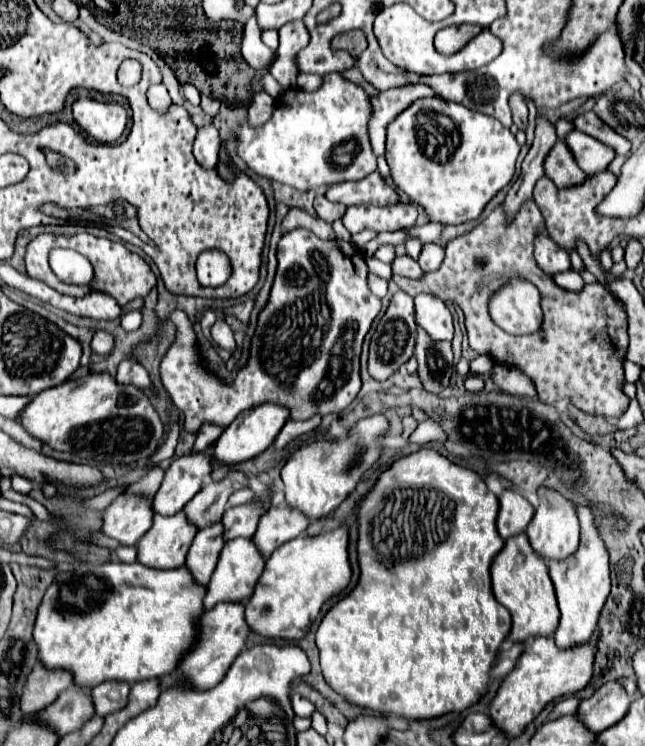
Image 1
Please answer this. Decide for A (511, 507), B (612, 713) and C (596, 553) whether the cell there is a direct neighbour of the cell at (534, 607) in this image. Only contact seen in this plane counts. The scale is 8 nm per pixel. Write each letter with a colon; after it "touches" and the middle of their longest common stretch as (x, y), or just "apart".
A: touches (515, 536)
B: apart
C: touches (555, 597)

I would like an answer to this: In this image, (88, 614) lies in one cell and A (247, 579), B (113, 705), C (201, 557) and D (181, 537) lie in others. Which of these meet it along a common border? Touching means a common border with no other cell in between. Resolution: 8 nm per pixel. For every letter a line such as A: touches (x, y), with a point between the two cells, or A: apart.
A: touches (202, 599)
B: touches (111, 680)
C: touches (192, 577)
D: touches (157, 568)

